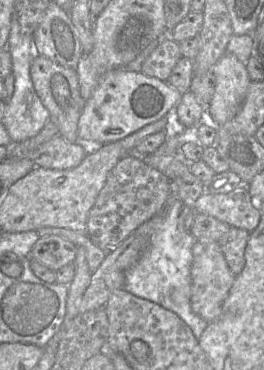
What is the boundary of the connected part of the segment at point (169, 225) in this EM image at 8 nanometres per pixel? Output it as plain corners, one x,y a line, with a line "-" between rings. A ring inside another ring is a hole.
172,196
168,198
166,207
159,213
161,221
153,231
147,248
125,274
123,289
174,312
199,339
208,323
197,315
191,307
192,250
196,239
189,231
178,229
178,216
183,205
184,203
177,198
172,198
-
173,289
178,289
181,292
180,303
176,303
171,299
170,294

